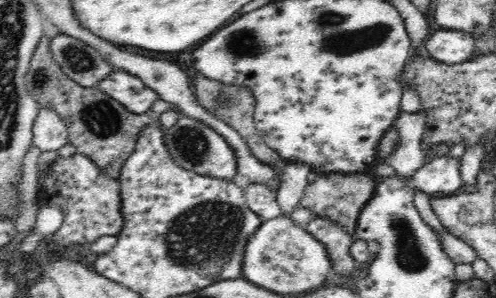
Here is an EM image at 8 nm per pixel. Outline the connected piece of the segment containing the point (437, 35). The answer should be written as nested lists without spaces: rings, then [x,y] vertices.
[[[441,28],[432,30],[424,44],[430,57],[444,64],[458,65],[474,54],[475,38],[468,31]]]

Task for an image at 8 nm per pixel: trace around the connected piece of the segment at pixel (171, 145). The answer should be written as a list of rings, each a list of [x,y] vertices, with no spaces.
[[[179,115],[176,124],[166,128],[164,140],[174,162],[190,172],[202,177],[228,180],[234,178],[238,172],[235,150],[232,150],[226,138],[201,120]]]

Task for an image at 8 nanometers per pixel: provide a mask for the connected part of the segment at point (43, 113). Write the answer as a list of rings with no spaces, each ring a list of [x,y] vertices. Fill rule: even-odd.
[[[42,106],[33,124],[33,146],[41,152],[60,150],[69,144],[66,123],[54,110]]]

